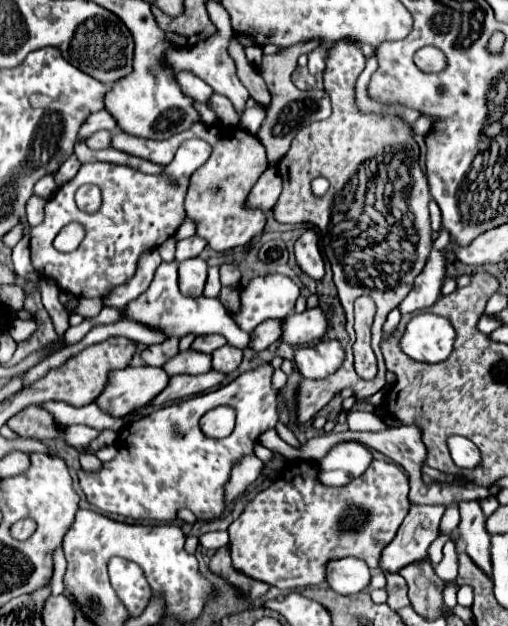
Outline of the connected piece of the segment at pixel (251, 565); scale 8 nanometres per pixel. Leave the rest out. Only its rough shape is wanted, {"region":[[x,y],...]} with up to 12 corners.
{"region":[[312,460],[230,524],[234,570],[280,590],[354,556],[378,568],[410,510],[374,460],[326,486]]}

